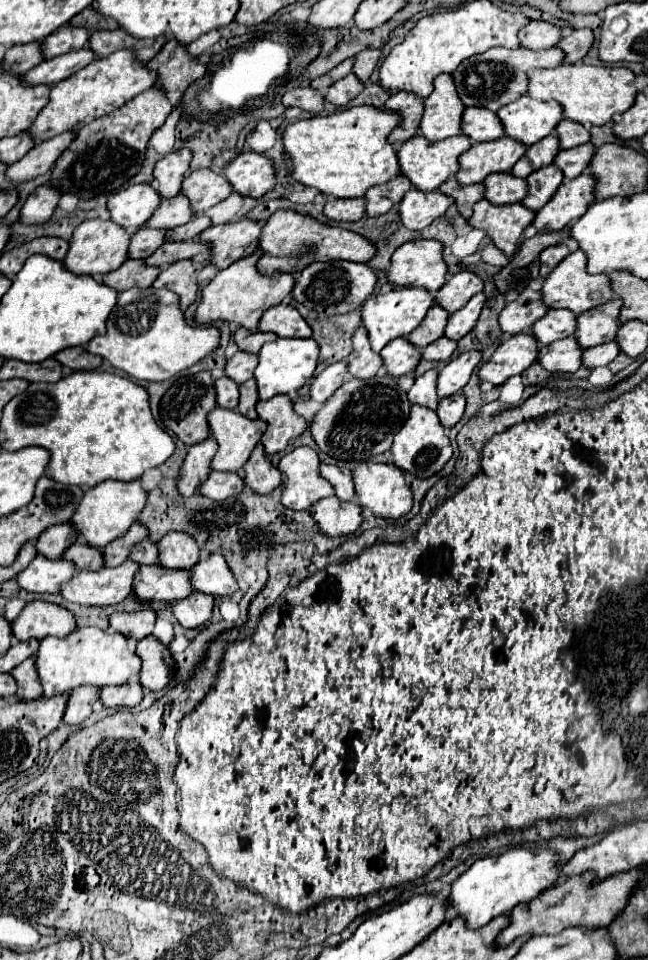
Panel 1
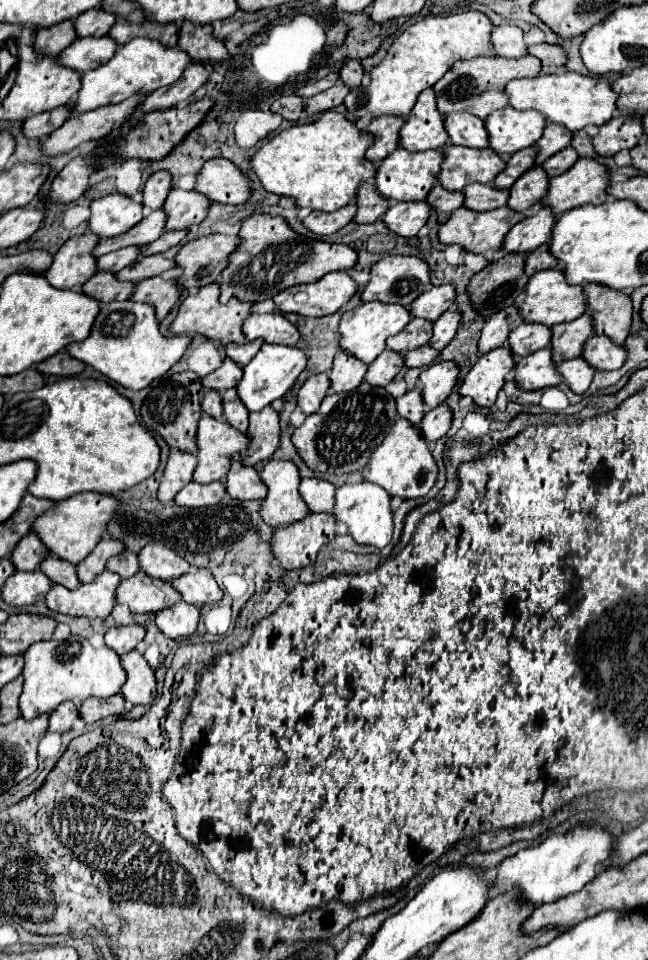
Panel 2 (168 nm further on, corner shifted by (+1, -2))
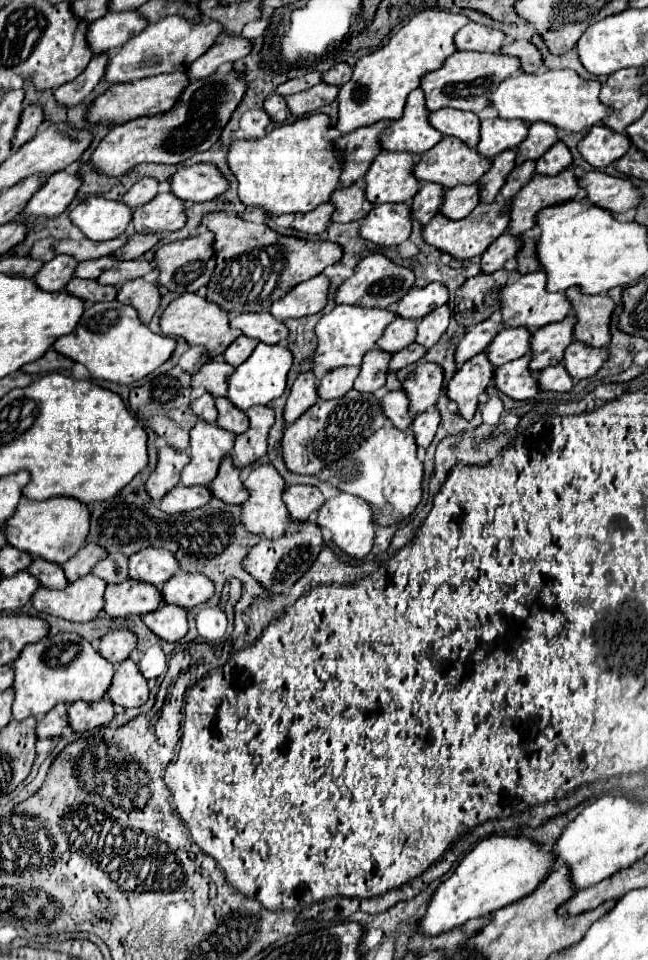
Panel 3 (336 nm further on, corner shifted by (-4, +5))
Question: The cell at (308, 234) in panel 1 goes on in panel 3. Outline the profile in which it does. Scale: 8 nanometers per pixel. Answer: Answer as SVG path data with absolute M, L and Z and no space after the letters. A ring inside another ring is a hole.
M209 212L203 216L201 226L213 232L215 270L207 286L205 298L229 316L243 312L267 312L275 300L285 296L299 282L319 276L327 266L341 260L341 246L321 240L299 240L279 236L265 224L243 222L233 212Z

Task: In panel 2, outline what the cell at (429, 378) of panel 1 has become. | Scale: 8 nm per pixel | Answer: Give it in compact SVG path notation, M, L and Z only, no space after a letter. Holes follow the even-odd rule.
M416 387L412 391L406 391L400 399L396 399L396 403L398 403L400 417L408 419L414 427L418 427L422 415L426 413L424 411L424 399L420 399L420 389Z

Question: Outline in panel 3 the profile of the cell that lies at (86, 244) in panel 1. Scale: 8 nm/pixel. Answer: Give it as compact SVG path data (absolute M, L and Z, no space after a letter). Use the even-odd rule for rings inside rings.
M59 254L51 262L45 262L41 266L41 270L33 276L33 282L41 286L45 292L59 292L73 278L75 266L77 266L77 260L73 256Z

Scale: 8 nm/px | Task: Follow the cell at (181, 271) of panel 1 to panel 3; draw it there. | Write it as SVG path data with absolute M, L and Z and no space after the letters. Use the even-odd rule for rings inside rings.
M131 280L125 286L121 286L121 290L117 292L117 300L121 304L129 304L137 308L141 324L149 324L151 316L155 314L159 306L159 298L161 298L159 286L143 282L143 280Z

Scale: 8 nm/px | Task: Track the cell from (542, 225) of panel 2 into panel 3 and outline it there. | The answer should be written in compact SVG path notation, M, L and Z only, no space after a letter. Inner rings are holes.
M509 232L501 234L501 236L481 254L481 262L479 262L481 272L483 272L483 274L491 274L491 272L503 268L503 264L505 264L509 258L515 258L519 246L521 246L521 244L519 244L519 238L517 238L517 236L513 236L513 234L509 234Z

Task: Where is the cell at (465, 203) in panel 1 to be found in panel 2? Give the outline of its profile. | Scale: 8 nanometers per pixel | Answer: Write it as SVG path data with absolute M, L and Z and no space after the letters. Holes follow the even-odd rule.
M436 183L432 187L432 191L428 193L426 201L436 209L438 213L438 221L444 223L444 219L448 219L448 215L452 215L452 211L456 211L458 207L464 205L464 193L462 191L446 191L444 187L440 187L440 183Z

